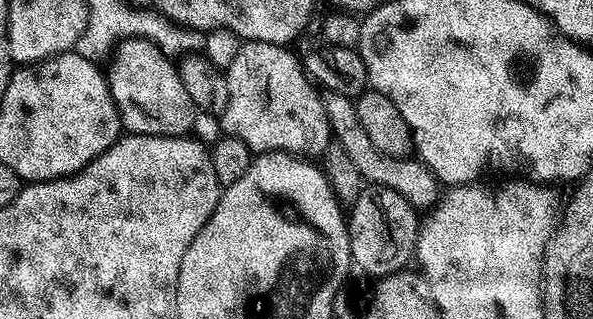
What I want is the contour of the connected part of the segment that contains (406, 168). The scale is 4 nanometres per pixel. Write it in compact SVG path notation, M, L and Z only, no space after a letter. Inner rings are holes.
M338 89L323 90L321 96L333 142L340 149L344 149L344 153L348 153L348 158L356 164L356 169L360 169L363 180L367 184L387 187L400 193L400 197L404 197L415 209L429 208L437 200L440 184L433 173L426 168L425 163L414 157L387 159L379 153L376 145L372 145L364 125L360 125L360 117L356 113L356 102L351 96L342 94Z

